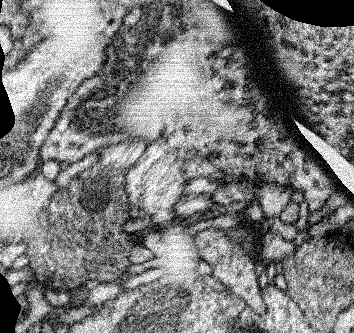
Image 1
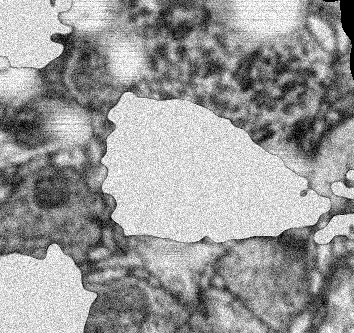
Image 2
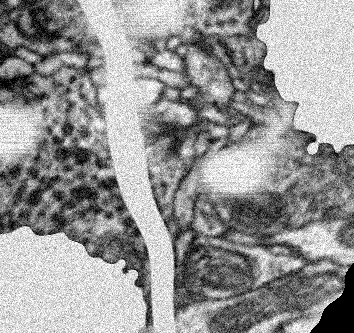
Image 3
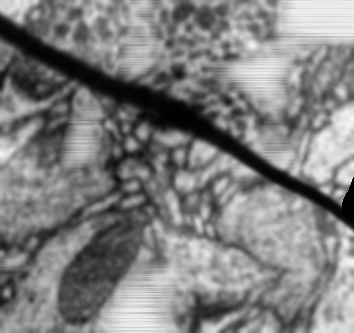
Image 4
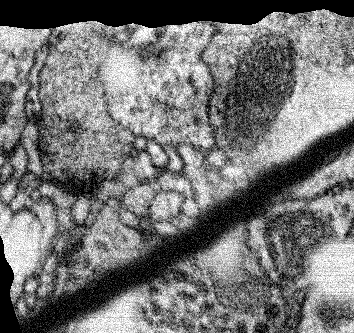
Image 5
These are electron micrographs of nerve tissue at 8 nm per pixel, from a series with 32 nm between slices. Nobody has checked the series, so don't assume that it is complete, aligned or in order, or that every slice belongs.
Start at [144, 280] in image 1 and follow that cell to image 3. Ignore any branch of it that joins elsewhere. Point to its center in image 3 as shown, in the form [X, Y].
[259, 98]

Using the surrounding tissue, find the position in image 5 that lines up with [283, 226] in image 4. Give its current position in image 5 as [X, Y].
[72, 131]

